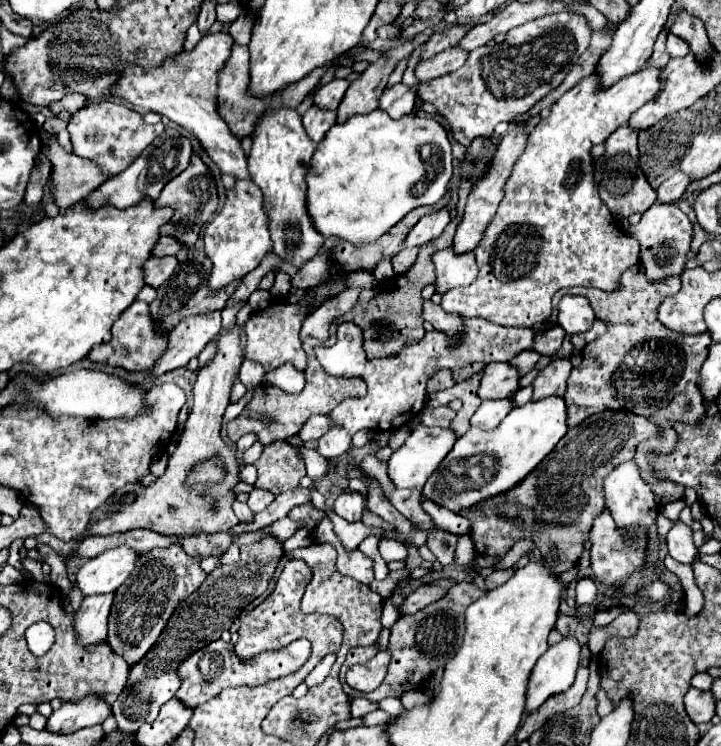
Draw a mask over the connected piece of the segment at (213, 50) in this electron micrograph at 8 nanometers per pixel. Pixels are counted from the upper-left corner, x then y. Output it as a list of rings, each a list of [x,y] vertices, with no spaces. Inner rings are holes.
[[[216,32],[206,34],[196,44],[196,48],[186,54],[182,52],[176,58],[168,58],[160,68],[152,68],[150,72],[144,72],[140,66],[128,66],[124,74],[118,78],[118,82],[110,88],[110,96],[136,110],[136,112],[158,112],[162,116],[168,116],[172,122],[182,126],[186,132],[190,132],[200,148],[218,164],[218,168],[226,174],[232,174],[234,178],[250,178],[246,168],[246,156],[242,152],[240,140],[232,136],[226,122],[218,114],[216,104],[216,90],[218,90],[218,72],[224,68],[226,60],[230,58],[230,50],[234,46],[234,40],[228,32]]]

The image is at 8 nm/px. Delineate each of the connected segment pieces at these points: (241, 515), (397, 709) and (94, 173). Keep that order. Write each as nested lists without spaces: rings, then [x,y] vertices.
[[[234,500],[234,502],[232,502],[232,510],[236,512],[236,516],[238,516],[240,522],[248,522],[248,520],[252,520],[252,510],[250,510],[244,502]]]
[[[384,698],[384,700],[380,700],[380,710],[388,712],[390,716],[396,716],[396,714],[404,712],[404,708],[402,708],[398,698]]]
[[[44,136],[42,146],[44,154],[52,162],[50,190],[54,204],[60,210],[66,210],[68,206],[84,200],[92,190],[96,190],[106,180],[106,176],[90,160],[66,152],[56,138]]]

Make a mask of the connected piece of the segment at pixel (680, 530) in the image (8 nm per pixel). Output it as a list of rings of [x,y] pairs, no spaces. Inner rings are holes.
[[[676,522],[672,526],[672,530],[668,532],[668,550],[670,550],[670,556],[682,564],[692,564],[696,560],[696,546],[692,542],[692,530],[690,526],[682,524],[682,522]]]

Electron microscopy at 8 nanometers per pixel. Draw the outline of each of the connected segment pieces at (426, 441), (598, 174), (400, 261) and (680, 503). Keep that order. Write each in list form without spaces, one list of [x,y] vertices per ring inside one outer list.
[[[418,424],[412,430],[412,434],[406,438],[406,442],[390,456],[388,478],[392,478],[392,484],[396,488],[418,488],[418,490],[422,490],[424,482],[438,468],[438,464],[444,460],[444,456],[452,450],[454,442],[456,442],[456,436],[452,430],[442,430],[436,426],[428,428],[424,424]]]
[[[620,126],[608,140],[606,140],[606,154],[594,162],[594,182],[598,186],[600,198],[618,218],[628,218],[634,212],[644,214],[656,200],[656,190],[648,186],[640,166],[638,166],[638,146],[636,146],[638,132]]]
[[[421,246],[414,248],[402,249],[393,259],[393,269],[397,274],[405,273],[416,261],[416,258],[421,250]]]
[[[677,500],[674,502],[669,502],[665,504],[661,511],[667,518],[671,520],[678,520],[680,512],[686,507],[686,503],[684,500]]]

